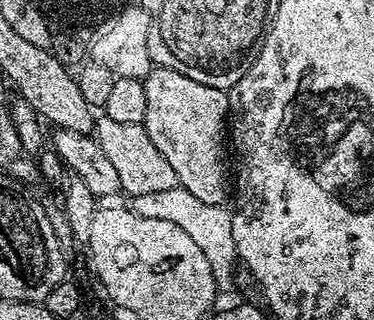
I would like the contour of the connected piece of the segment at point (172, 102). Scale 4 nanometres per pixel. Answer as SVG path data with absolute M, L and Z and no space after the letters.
M159 66L153 67L144 77L143 82L146 90L144 129L146 134L150 134L150 142L158 146L162 158L170 162L170 167L174 169L176 175L177 185L203 202L223 205L228 196L228 156L230 160L230 148L226 143L226 133L230 128L228 92L214 86L202 86L202 82L194 82L194 78L186 78L186 74L178 74L178 70Z

